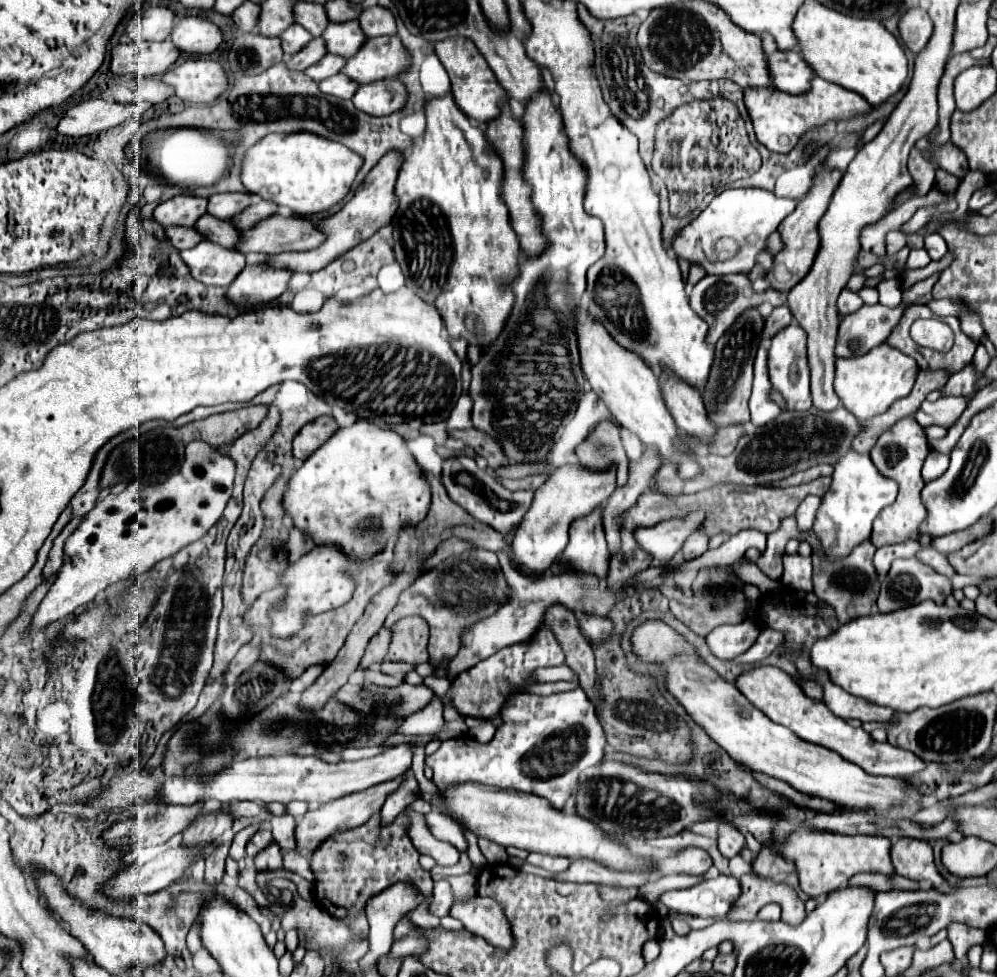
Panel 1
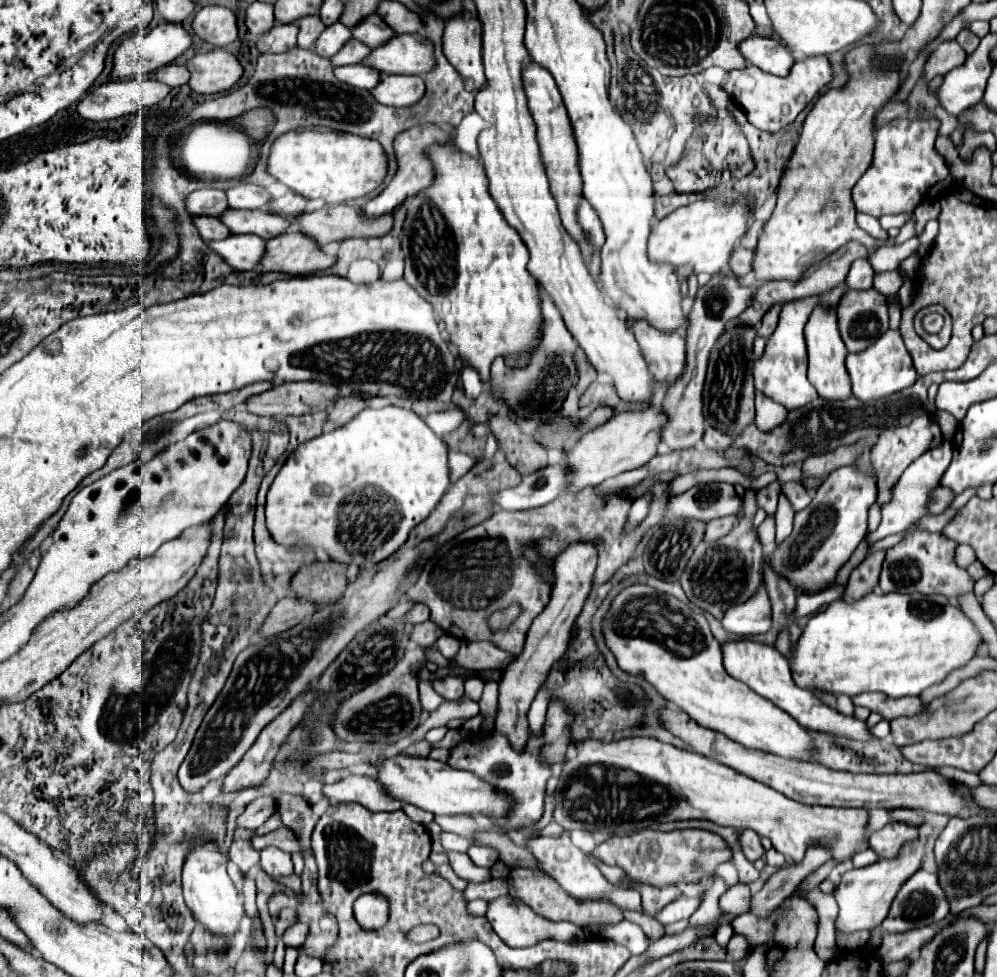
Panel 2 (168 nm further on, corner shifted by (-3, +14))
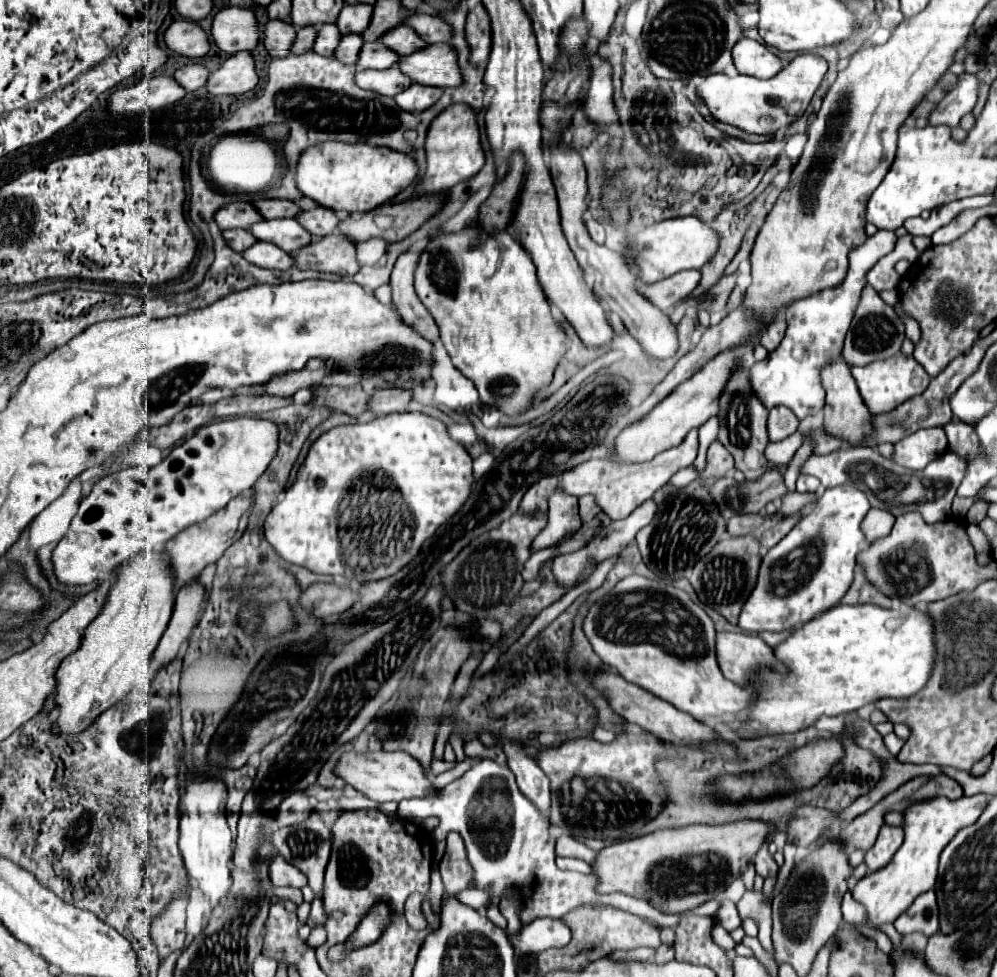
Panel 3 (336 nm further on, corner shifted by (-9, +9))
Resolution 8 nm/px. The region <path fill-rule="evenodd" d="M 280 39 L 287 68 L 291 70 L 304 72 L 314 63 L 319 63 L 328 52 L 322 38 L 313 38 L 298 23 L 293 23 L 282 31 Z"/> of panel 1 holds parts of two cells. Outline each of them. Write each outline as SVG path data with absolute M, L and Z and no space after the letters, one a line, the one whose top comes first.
M293 23L290 27L282 31L280 35L282 42L282 49L284 52L284 58L296 55L301 51L302 47L307 46L311 42L313 35L310 35L309 31L306 31L305 27L298 23Z
M314 38L307 46L302 47L296 55L286 58L285 62L288 69L304 72L308 67L312 67L314 63L319 63L324 55L327 55L327 52L326 43L322 38Z

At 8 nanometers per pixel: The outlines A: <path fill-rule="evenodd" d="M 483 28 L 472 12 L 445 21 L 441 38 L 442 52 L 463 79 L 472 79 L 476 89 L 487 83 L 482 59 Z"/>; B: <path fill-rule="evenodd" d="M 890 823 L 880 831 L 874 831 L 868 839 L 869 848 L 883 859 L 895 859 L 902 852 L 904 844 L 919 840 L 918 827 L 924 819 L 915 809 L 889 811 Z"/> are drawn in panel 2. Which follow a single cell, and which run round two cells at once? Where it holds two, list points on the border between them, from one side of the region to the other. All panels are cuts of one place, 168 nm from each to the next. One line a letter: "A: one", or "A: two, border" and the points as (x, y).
A: one
B: two, border (891, 820), (907, 822), (917, 828)

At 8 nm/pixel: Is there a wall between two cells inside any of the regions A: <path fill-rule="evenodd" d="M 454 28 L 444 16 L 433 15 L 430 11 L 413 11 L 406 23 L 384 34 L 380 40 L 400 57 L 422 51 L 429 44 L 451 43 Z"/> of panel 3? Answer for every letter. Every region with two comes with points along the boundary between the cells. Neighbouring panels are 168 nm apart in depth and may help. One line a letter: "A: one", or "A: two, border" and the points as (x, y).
A: two, border (404, 23), (409, 24), (428, 45)

